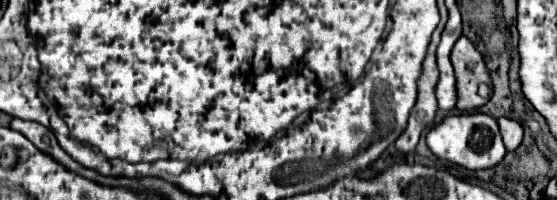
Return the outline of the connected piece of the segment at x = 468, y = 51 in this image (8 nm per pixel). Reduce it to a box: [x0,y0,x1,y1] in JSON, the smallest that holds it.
[452,37,494,113]

